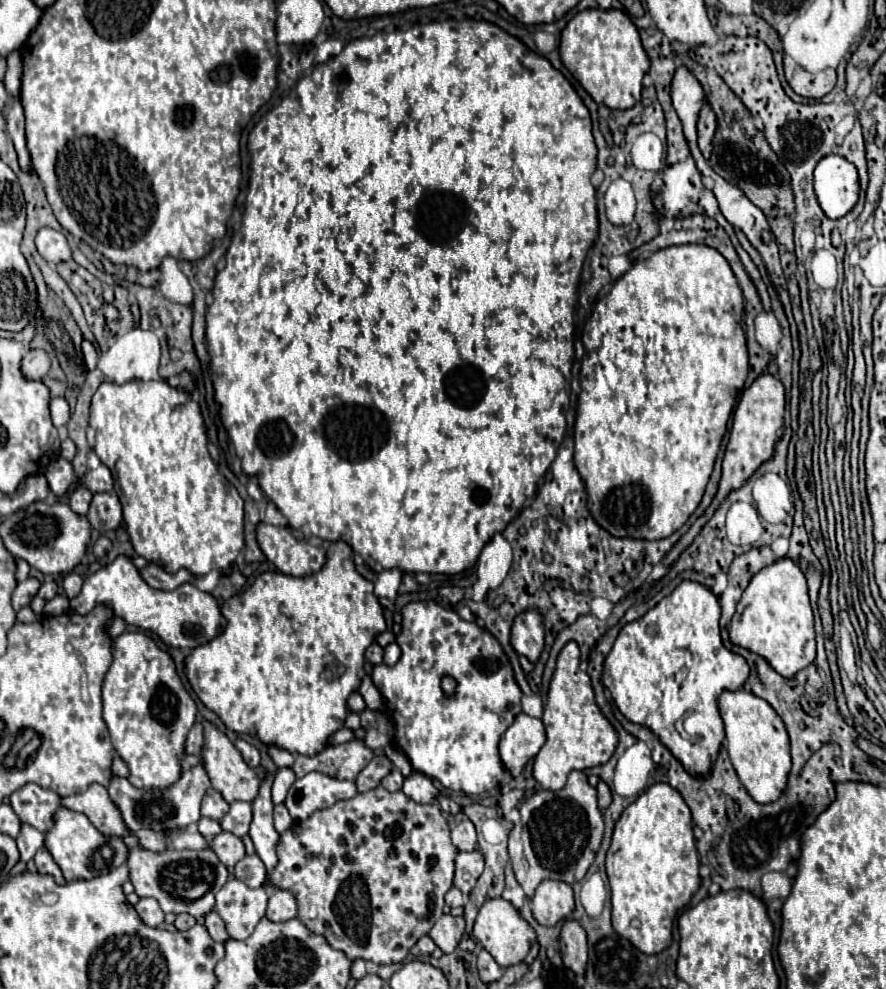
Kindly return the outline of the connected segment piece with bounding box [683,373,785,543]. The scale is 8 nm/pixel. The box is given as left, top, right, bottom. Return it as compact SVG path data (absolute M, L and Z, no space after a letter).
M771 373L759 375L753 381L753 385L743 391L743 395L737 403L737 409L735 409L735 415L733 415L733 427L731 427L731 435L729 435L729 445L727 445L725 459L723 459L723 477L721 477L721 483L719 483L719 491L713 499L713 505L705 511L705 515L699 521L695 521L691 525L691 529L683 537L683 539L687 539L687 543L693 541L693 537L701 531L699 527L703 527L707 523L707 519L715 513L719 503L731 491L739 489L759 469L759 465L773 455L773 449L775 449L775 443L777 443L777 433L783 427L783 415L785 415L785 389L783 389L783 383Z

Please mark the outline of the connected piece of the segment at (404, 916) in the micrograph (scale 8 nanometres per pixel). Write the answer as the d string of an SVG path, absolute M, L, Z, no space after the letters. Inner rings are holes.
M381 785L375 787L373 791L367 793L357 793L353 799L347 801L337 801L333 807L325 809L325 811L315 811L309 819L295 823L293 827L289 827L289 831L279 835L279 843L277 843L277 857L279 863L269 871L267 875L267 883L275 889L285 889L285 891L293 891L295 899L297 899L297 917L299 921L313 931L315 935L321 935L327 939L327 943L337 949L343 951L351 961L355 959L365 959L365 961L373 961L379 965L391 965L391 963L399 963L407 957L409 949L417 943L417 939L421 939L423 935L427 935L433 927L433 923L443 915L443 907L445 907L445 893L453 887L453 859L457 855L457 849L451 843L451 835L449 835L449 825L445 815L441 813L441 809L433 803L417 803L411 797L407 797L403 791L385 791Z

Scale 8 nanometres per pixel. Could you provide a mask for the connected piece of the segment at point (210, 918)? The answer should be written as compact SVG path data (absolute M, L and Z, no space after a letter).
M211 911L209 915L205 915L205 927L207 927L209 935L211 935L215 941L225 943L225 941L229 939L227 929L225 929L225 923L223 923L223 921L221 921L221 917L217 915L217 911Z

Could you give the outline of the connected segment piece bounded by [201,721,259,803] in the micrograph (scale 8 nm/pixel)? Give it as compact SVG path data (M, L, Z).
M205 723L205 747L201 747L201 761L205 765L205 771L209 775L211 787L223 795L227 803L233 801L253 801L259 789L259 779L251 767L245 765L241 759L241 753L235 749L235 745L227 739L225 733L221 733L213 723Z

